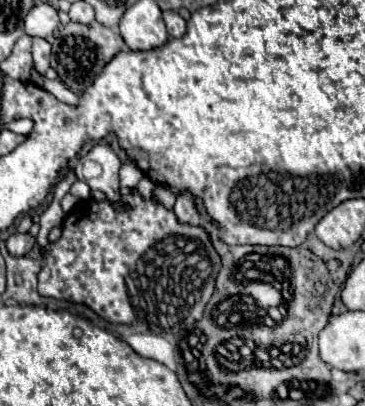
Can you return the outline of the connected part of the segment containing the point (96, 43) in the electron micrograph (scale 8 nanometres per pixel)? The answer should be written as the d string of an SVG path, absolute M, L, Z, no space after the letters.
M97 21L89 25L69 23L57 31L57 37L53 41L53 51L51 51L51 67L57 71L59 79L75 95L81 95L87 87L93 85L95 77L103 71L103 67L123 49L127 49L127 45L115 29L109 29Z

